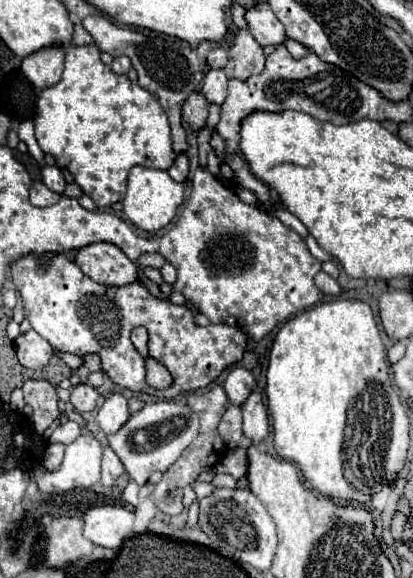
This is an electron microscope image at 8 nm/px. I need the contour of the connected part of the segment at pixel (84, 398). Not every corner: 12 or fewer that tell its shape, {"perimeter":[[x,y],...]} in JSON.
{"perimeter":[[79,383],[71,389],[75,411],[93,411],[99,393]]}

